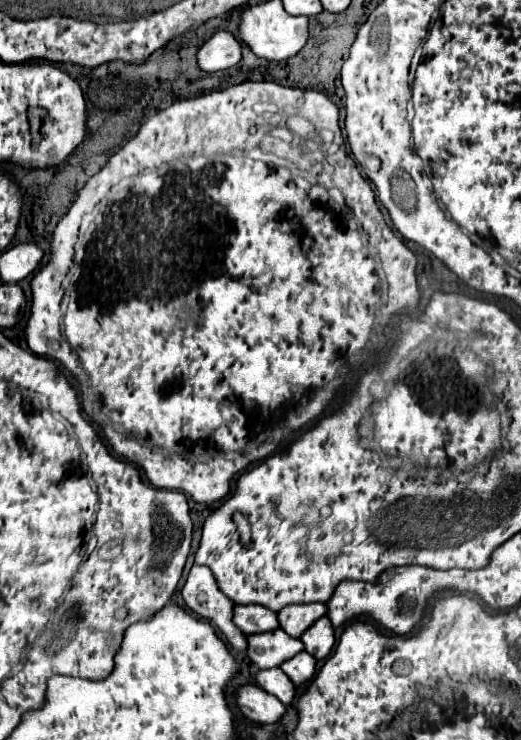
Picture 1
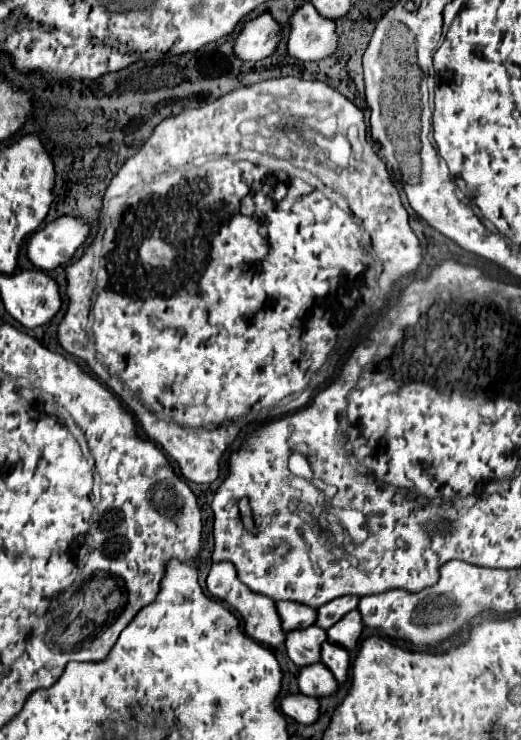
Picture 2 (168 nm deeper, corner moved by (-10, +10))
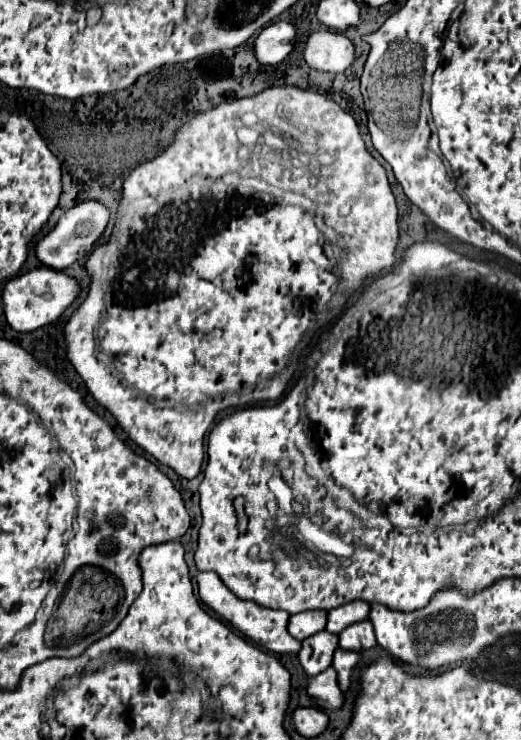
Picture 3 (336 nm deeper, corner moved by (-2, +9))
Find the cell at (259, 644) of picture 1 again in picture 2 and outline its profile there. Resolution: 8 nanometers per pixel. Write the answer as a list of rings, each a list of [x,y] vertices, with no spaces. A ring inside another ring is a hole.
[[[310,626],[310,630],[288,632],[286,650],[288,650],[288,656],[298,666],[310,666],[310,664],[320,662],[320,650],[326,640],[328,640],[326,630],[318,626]]]

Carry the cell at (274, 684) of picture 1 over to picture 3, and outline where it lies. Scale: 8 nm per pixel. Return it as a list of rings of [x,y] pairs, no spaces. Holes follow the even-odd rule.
[[[328,667],[320,675],[308,677],[308,695],[320,709],[336,709],[342,705],[344,695],[336,681],[336,671]]]

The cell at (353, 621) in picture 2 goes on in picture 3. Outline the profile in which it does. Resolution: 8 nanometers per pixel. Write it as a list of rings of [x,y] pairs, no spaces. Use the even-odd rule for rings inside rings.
[[[364,619],[360,623],[352,623],[348,629],[340,631],[338,639],[340,639],[338,645],[342,649],[350,649],[350,651],[362,651],[362,649],[370,649],[376,645],[374,629],[368,619]]]

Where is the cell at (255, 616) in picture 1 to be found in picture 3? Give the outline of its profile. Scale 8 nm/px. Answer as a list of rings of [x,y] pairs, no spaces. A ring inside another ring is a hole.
[[[304,611],[304,615],[290,615],[288,631],[298,641],[322,631],[326,627],[326,611]]]

